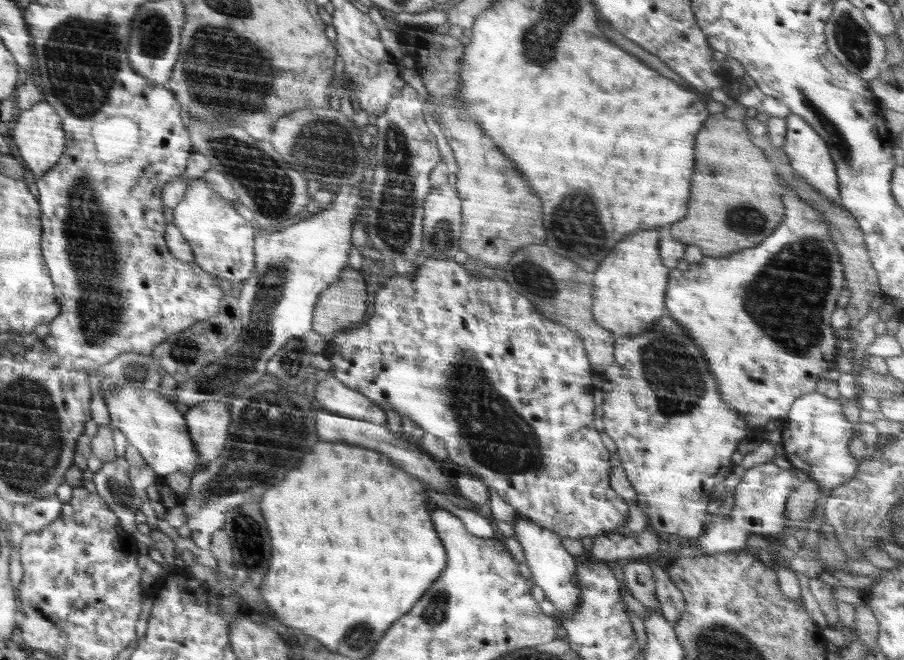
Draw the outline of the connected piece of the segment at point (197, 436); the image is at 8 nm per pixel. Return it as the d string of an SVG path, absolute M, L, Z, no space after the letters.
M203 402L189 407L184 418L198 456L206 466L223 451L231 421L230 410L222 402Z

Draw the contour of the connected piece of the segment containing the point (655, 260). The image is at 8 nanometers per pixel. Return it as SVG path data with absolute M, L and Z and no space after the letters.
M658 228L630 234L610 250L610 254L604 258L604 262L600 262L598 270L594 272L591 312L596 323L612 331L614 336L622 338L646 332L654 325L654 321L658 321L667 311L665 294L670 269L662 264L658 242L660 242Z

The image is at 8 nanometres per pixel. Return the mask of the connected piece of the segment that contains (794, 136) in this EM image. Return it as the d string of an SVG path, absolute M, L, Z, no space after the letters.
M791 112L785 120L787 131L783 150L788 158L788 166L808 185L812 185L814 192L822 193L828 199L839 202L841 199L837 169L826 141L800 115Z

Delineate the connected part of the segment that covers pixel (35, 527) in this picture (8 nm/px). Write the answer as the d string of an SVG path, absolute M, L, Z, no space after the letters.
M54 495L40 498L39 501L30 504L18 504L14 506L12 518L14 522L26 531L26 533L40 532L46 526L52 525L63 513L63 502Z

